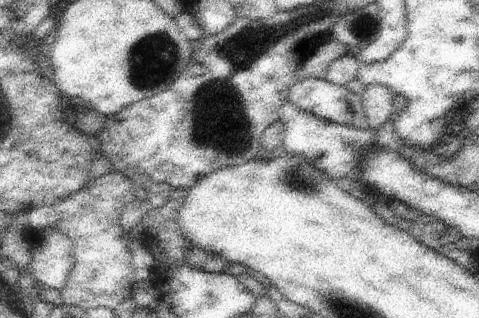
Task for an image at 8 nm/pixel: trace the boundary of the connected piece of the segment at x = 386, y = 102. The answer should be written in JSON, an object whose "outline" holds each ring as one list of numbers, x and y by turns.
{"outline":[[370,84,359,95,363,100,369,128,373,131,378,130,395,113,394,101,397,94,390,91,386,84]]}

